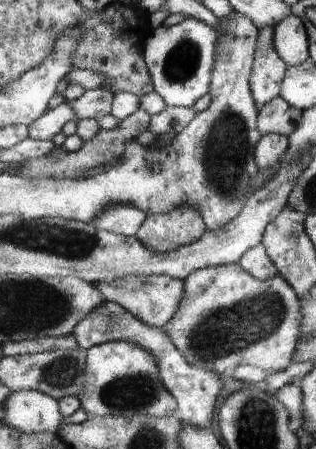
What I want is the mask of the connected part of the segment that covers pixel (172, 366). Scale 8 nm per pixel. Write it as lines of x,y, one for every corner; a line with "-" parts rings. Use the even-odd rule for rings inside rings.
105,301
97,310
93,310
83,321
75,327
72,334
79,347
87,350
95,345
103,345
113,341
129,341
135,345
141,345
143,349
147,349
149,353
155,355
157,359
157,367
159,367
159,375
165,383
165,387
169,389
171,395
178,401
177,416
187,425
193,427
205,427
211,429
211,419
213,419
213,409
218,405
217,395
224,385
226,376
216,374
215,372
195,367
187,361
185,355
181,355
181,351
177,349
173,339
169,337
169,333
165,333
163,327
149,327
147,323
143,323
137,319
131,311
127,311
125,307
121,307
118,303

